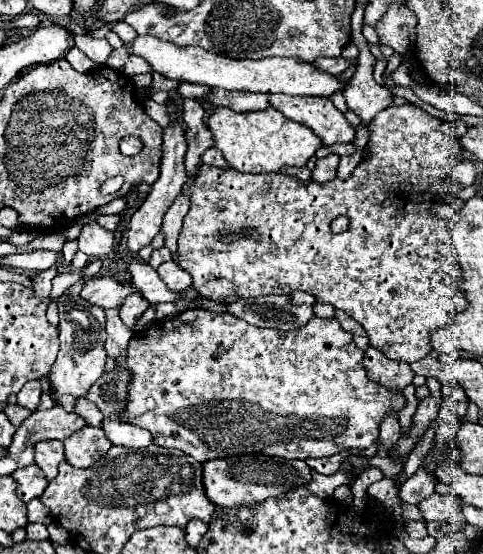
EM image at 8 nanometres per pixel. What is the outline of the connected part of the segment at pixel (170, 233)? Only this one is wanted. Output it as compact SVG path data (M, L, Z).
M181 193L175 199L175 203L169 207L169 211L165 213L165 217L163 217L161 231L165 233L165 247L171 249L173 259L177 259L175 257L175 251L177 251L177 235L179 235L181 221L187 215L187 211L189 211L189 195L187 193Z

